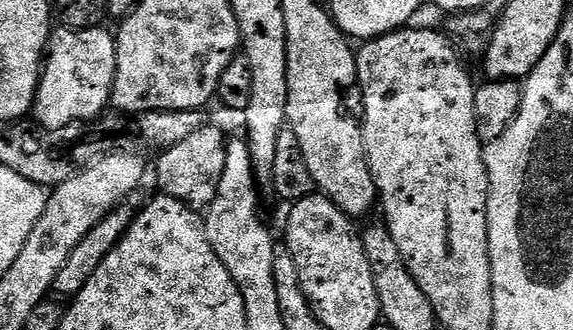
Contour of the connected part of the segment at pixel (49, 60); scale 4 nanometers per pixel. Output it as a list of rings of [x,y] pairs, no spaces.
[[[97,26],[87,30],[58,28],[53,31],[44,59],[33,117],[45,130],[59,130],[73,122],[89,123],[101,119],[102,109],[110,106],[110,93],[116,76],[115,35]]]

